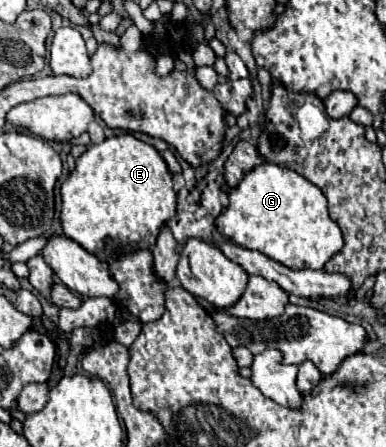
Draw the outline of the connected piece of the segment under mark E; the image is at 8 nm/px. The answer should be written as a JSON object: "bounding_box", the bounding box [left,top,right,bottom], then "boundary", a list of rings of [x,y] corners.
{"bounding_box":[60,135,176,261],"boundary":[[[116,135],[116,137],[108,137],[104,139],[102,143],[98,145],[88,145],[88,149],[76,159],[76,169],[70,173],[70,177],[66,179],[66,183],[62,185],[62,213],[60,213],[60,221],[62,221],[62,229],[64,229],[64,235],[70,237],[72,241],[76,241],[78,245],[82,245],[86,251],[94,253],[100,261],[112,261],[112,259],[118,259],[120,255],[124,255],[128,249],[146,249],[150,247],[150,243],[146,243],[146,237],[152,233],[152,243],[156,243],[156,237],[160,233],[160,227],[166,225],[166,221],[170,217],[174,217],[176,213],[176,191],[172,189],[172,173],[166,165],[166,161],[162,159],[162,155],[148,143],[136,139],[134,135]]]}

